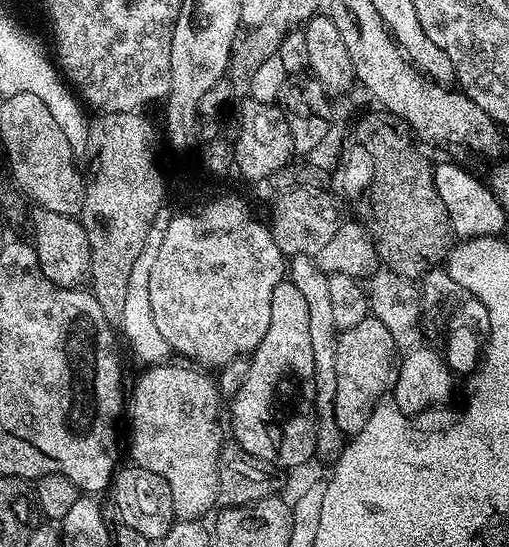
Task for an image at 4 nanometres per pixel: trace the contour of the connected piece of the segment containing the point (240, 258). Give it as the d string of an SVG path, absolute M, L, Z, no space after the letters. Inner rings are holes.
M175 214L171 219L169 228L165 232L165 240L157 248L157 260L153 260L153 272L149 274L149 300L153 304L153 318L157 323L157 328L161 331L161 336L170 344L172 351L176 355L184 354L184 359L198 364L203 368L222 368L228 366L235 358L250 355L261 344L265 332L269 332L269 316L273 312L273 290L277 284L285 278L285 256L277 248L273 240L270 229L266 225L258 226L258 221L252 220L248 226L239 226L229 235L223 237L199 237L195 234L196 224L189 218L181 218Z

